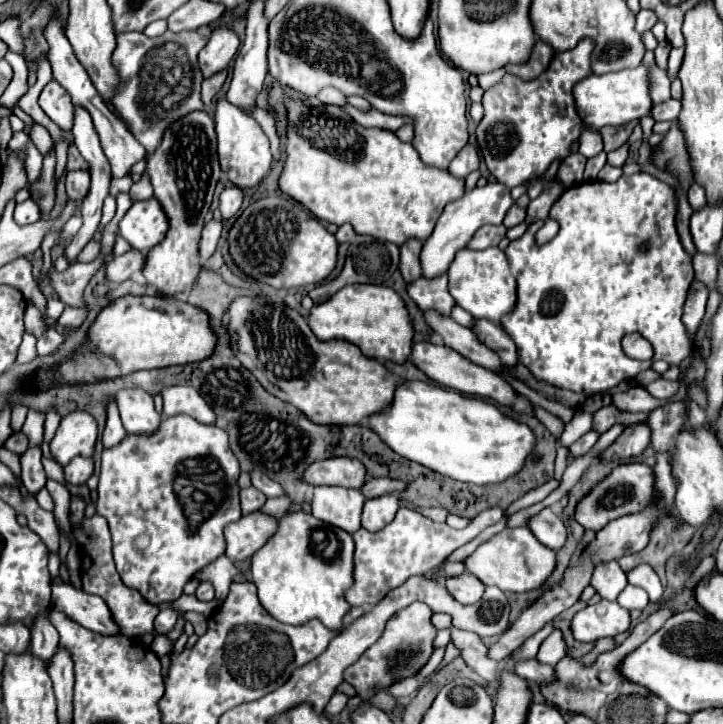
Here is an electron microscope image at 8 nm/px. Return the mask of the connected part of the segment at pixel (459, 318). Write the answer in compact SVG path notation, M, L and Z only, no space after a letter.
M454 306L451 312L451 317L460 325L468 327L470 329L473 328L474 318L460 306Z

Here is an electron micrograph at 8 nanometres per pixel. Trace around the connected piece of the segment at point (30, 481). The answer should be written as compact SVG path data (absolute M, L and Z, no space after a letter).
M34 446L28 448L22 456L20 456L20 466L22 466L22 484L30 494L36 494L40 488L44 488L46 484L46 472L42 468L42 448Z

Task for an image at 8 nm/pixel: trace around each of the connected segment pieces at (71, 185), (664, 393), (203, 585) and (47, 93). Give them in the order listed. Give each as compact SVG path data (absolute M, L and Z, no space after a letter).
M70 170L66 174L66 194L68 198L82 198L90 188L90 172L88 170Z
M658 378L658 380L650 382L646 386L646 390L656 398L670 398L678 390L678 382L672 382L672 380L666 380L666 378Z
M200 582L200 586L196 588L196 598L198 600L202 600L202 602L208 602L208 600L212 600L214 598L214 586L212 586L212 582Z
M48 82L46 88L40 94L40 108L50 116L52 122L56 122L62 130L70 130L74 122L74 106L70 102L70 94L58 84Z

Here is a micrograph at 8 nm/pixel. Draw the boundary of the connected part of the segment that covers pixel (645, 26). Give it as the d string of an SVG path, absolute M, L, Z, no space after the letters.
M640 10L636 14L636 30L642 34L642 32L648 32L652 30L652 26L658 22L656 14L652 10Z

